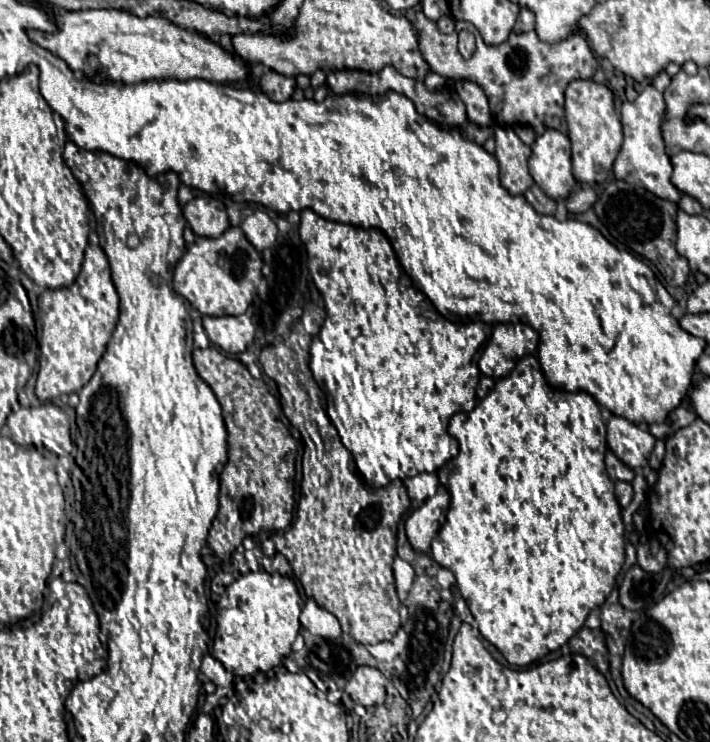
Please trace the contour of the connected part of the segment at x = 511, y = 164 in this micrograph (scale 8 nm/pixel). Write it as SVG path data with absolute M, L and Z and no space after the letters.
M496 126L496 160L500 164L500 182L510 194L524 194L532 184L528 172L530 146L526 146L510 126Z

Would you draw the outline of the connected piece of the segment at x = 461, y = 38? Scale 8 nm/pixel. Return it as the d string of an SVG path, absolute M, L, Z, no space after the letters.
M466 30L458 34L458 50L464 59L469 59L476 49L474 35Z

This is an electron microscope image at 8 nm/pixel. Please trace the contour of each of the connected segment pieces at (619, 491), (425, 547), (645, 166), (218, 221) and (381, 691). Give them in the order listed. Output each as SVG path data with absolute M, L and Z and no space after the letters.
M616 482L616 498L618 498L618 502L620 502L622 508L630 504L632 496L634 496L632 484L628 484L628 482Z
M438 486L438 494L428 498L418 510L412 512L412 516L406 520L406 534L414 550L418 552L428 552L432 538L438 534L440 526L446 520L446 510L448 510L448 498L450 494L446 492L444 486Z
M648 84L634 102L622 104L622 128L624 128L624 144L620 148L620 154L614 162L614 176L616 180L624 180L628 184L640 184L646 190L654 192L662 200L670 200L674 204L680 202L682 194L672 186L670 174L672 164L668 164L668 154L664 150L662 140L662 124L666 114L666 102L662 92L658 92L652 84Z
M196 196L182 210L196 236L216 238L230 226L226 206L214 196Z
M360 666L348 680L344 692L348 692L356 704L362 704L366 708L384 704L386 676L378 668Z

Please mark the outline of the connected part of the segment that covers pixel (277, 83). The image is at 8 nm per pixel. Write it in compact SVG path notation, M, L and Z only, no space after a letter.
M274 70L264 72L264 76L260 78L260 88L266 96L270 96L270 100L274 102L282 102L288 100L296 88L296 78L292 76L282 76Z

